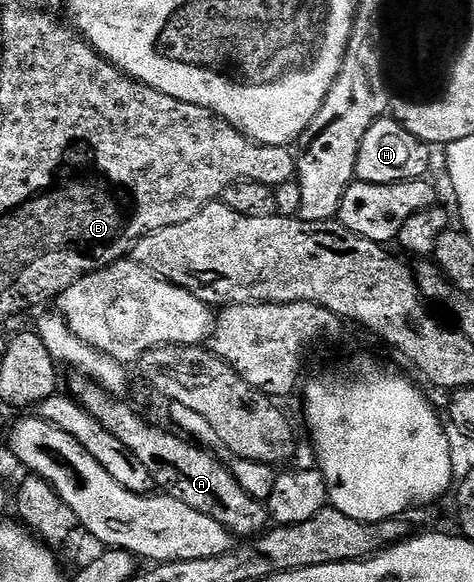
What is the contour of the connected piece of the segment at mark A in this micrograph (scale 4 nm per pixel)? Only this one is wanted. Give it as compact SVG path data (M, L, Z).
M73 376L69 382L68 393L84 408L87 413L99 420L119 444L127 444L131 452L143 468L153 477L153 485L158 491L170 494L175 500L183 500L195 512L203 512L203 516L211 516L211 520L219 520L229 529L230 534L249 540L260 535L266 529L270 521L266 503L256 502L243 488L239 488L239 480L233 478L233 474L224 461L212 458L205 450L144 422L125 400L118 400L92 378Z

